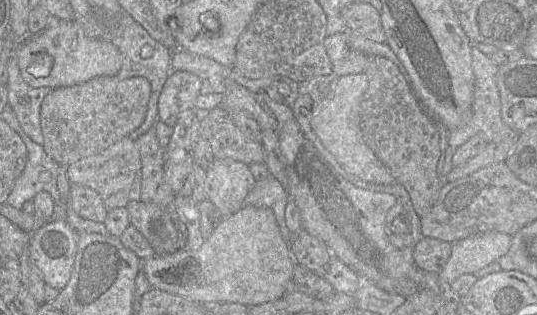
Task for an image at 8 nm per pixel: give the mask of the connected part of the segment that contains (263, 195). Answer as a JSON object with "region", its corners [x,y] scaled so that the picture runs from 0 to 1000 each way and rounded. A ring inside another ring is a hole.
{"region":[[[508,556],[479,575],[456,632],[458,651],[503,660],[520,714],[525,752],[540,781],[542,733],[531,708],[531,657],[540,629],[531,590]]]}

